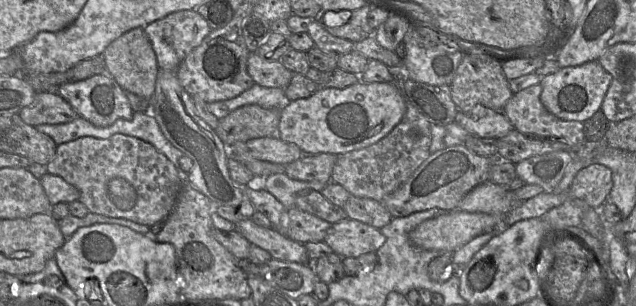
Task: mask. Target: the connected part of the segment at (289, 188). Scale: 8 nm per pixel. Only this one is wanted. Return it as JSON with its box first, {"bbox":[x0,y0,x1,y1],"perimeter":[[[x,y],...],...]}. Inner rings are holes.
{"bbox":[264,173,327,209],"perimeter":[[[276,173],[264,178],[264,188],[286,209],[294,207],[297,194],[303,190],[322,191],[327,183],[300,181],[289,178],[285,173]]]}

